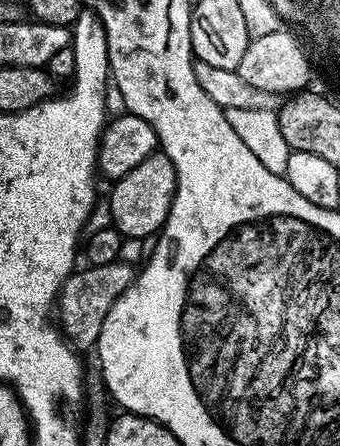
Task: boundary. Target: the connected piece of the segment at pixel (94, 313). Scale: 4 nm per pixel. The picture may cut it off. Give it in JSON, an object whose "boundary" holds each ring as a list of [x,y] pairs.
{"boundary":[[[124,262],[107,263],[101,267],[81,266],[73,270],[60,287],[58,315],[60,311],[60,319],[64,322],[62,334],[77,352],[91,352],[95,348],[102,333],[102,321],[106,321],[106,313],[110,313],[114,301],[118,301],[118,297],[122,297],[122,293],[126,293],[126,289],[134,282],[134,267],[132,271],[131,265]]]}

